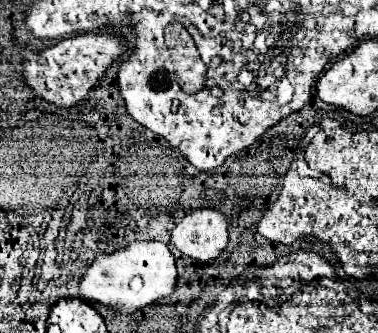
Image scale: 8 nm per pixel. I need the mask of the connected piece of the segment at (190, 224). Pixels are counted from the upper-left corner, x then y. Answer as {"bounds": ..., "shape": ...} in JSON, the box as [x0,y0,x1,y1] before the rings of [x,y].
{"bounds":[170,208,228,262],"shape":[[[198,208],[174,226],[170,240],[194,262],[212,262],[228,244],[228,218],[214,208]]]}

